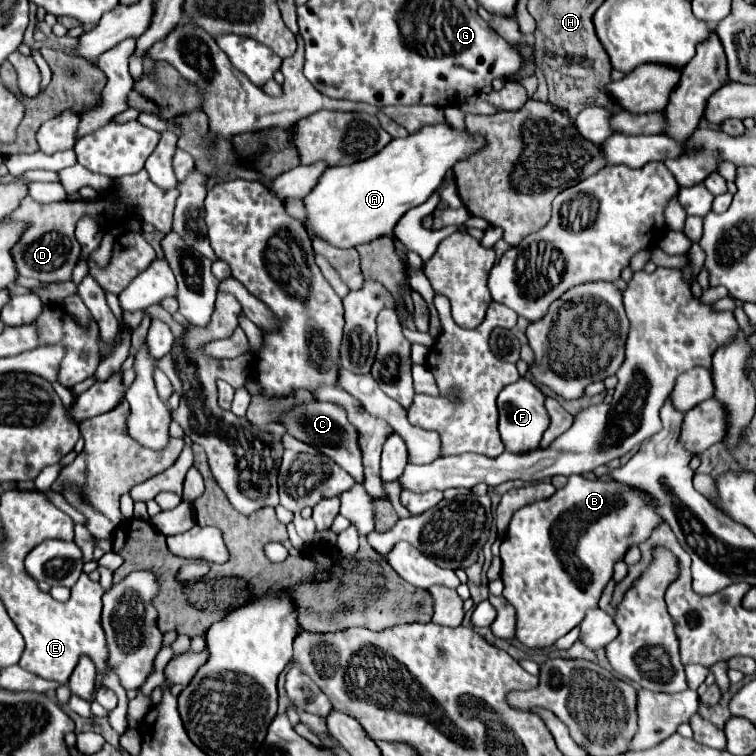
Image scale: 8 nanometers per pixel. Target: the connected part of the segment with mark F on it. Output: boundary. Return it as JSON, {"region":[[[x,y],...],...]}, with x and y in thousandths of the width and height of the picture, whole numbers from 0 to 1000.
{"region":[[[688,500],[683,508],[672,508],[659,524],[659,571],[669,598],[693,601],[712,595],[720,569],[728,563],[728,550],[720,540],[722,524],[696,500]]]}

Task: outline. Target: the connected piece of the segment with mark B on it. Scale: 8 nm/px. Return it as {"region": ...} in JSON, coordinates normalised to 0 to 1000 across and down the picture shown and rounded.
{"region":[[[754,630],[751,640],[733,651],[733,656],[688,672],[672,696],[669,712],[661,721],[664,787],[683,804],[683,844],[688,831],[688,849],[698,857],[725,857],[738,844],[762,831],[772,810],[791,802],[791,791],[812,759],[812,746],[825,738],[836,720],[852,717],[876,685],[854,667],[854,656],[828,640],[791,632],[775,635]]]}

